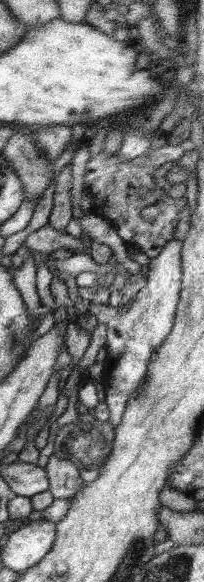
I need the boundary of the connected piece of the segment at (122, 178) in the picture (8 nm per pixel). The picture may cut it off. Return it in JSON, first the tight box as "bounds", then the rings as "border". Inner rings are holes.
{"bounds":[84,141,186,258],"border":[[[167,141],[160,149],[130,160],[119,160],[116,153],[106,155],[102,150],[87,163],[84,189],[88,189],[87,192],[90,192],[93,198],[92,211],[108,219],[127,245],[138,246],[141,252],[145,252],[150,258],[159,256],[172,239],[181,217],[181,210],[186,205],[184,197],[174,199],[166,195],[165,190],[155,186],[152,173],[165,162],[177,161],[185,152],[180,145],[169,145]],[[147,205],[162,206],[160,210],[168,216],[144,219],[144,207]]]}

